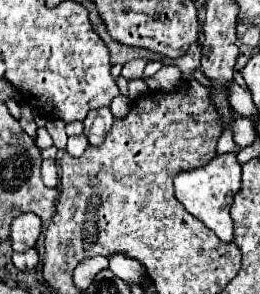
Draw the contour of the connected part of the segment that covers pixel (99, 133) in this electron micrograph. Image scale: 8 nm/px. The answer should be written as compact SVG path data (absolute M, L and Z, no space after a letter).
M96 108L94 112L88 112L84 120L84 136L92 146L100 146L106 134L110 132L112 122L114 122L114 116L110 108Z

